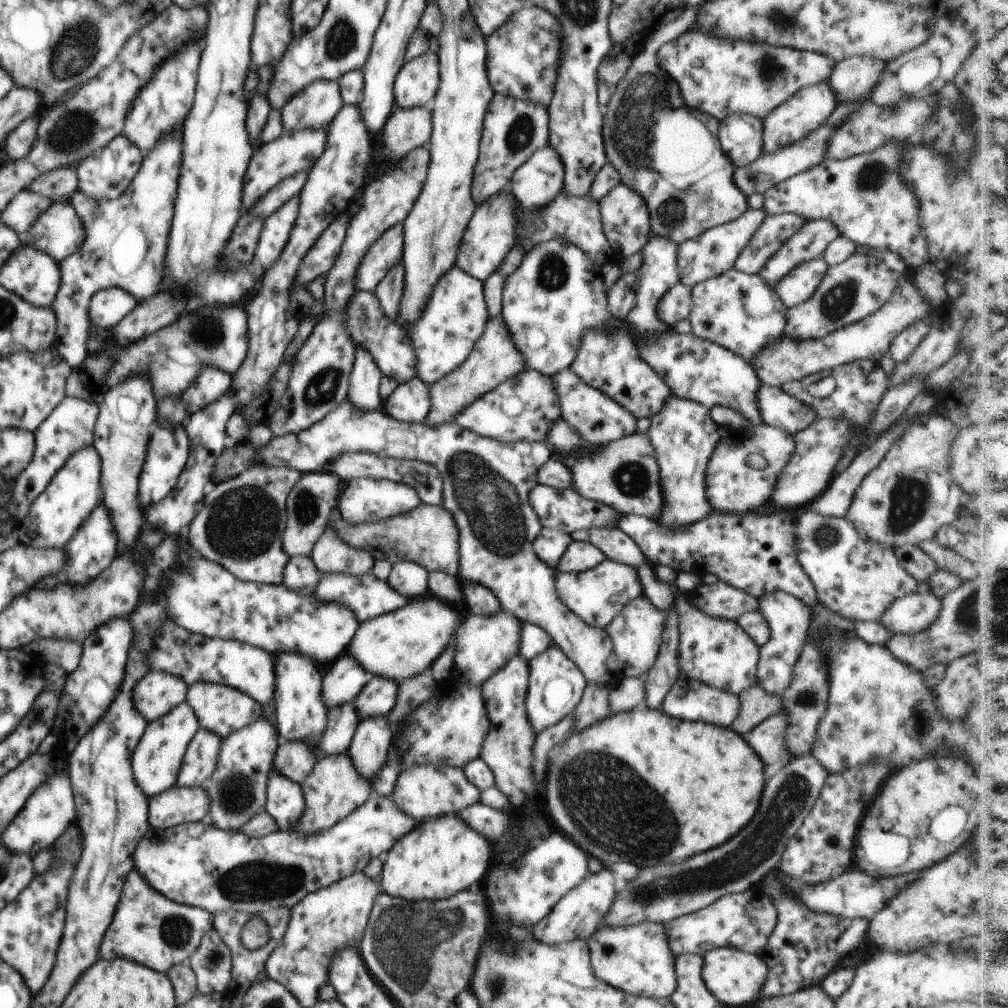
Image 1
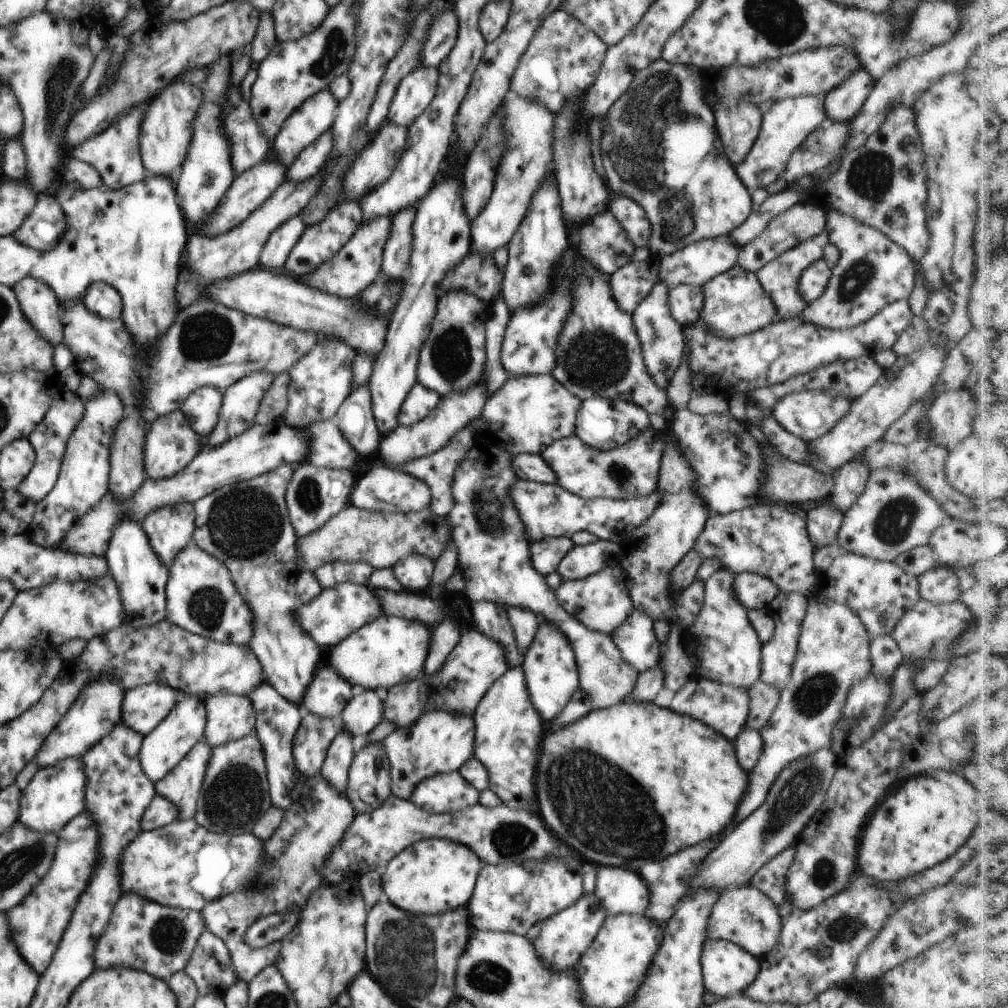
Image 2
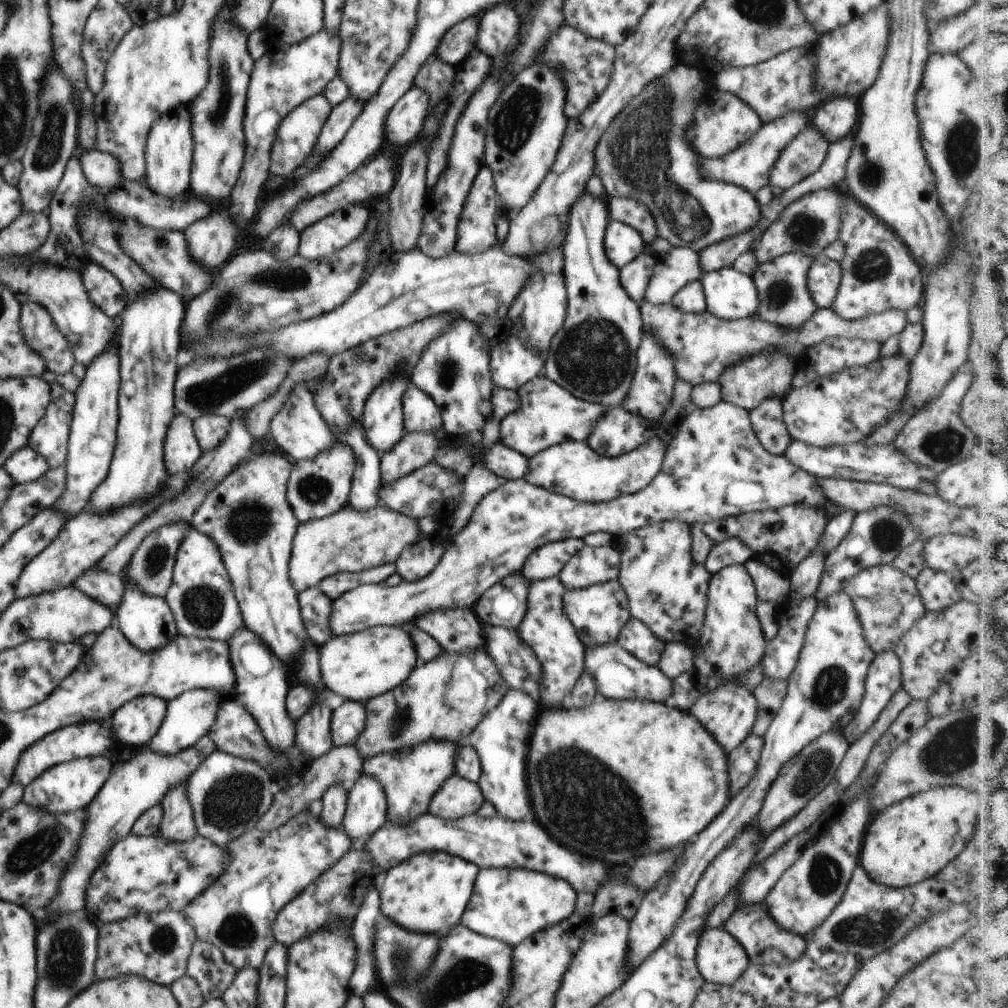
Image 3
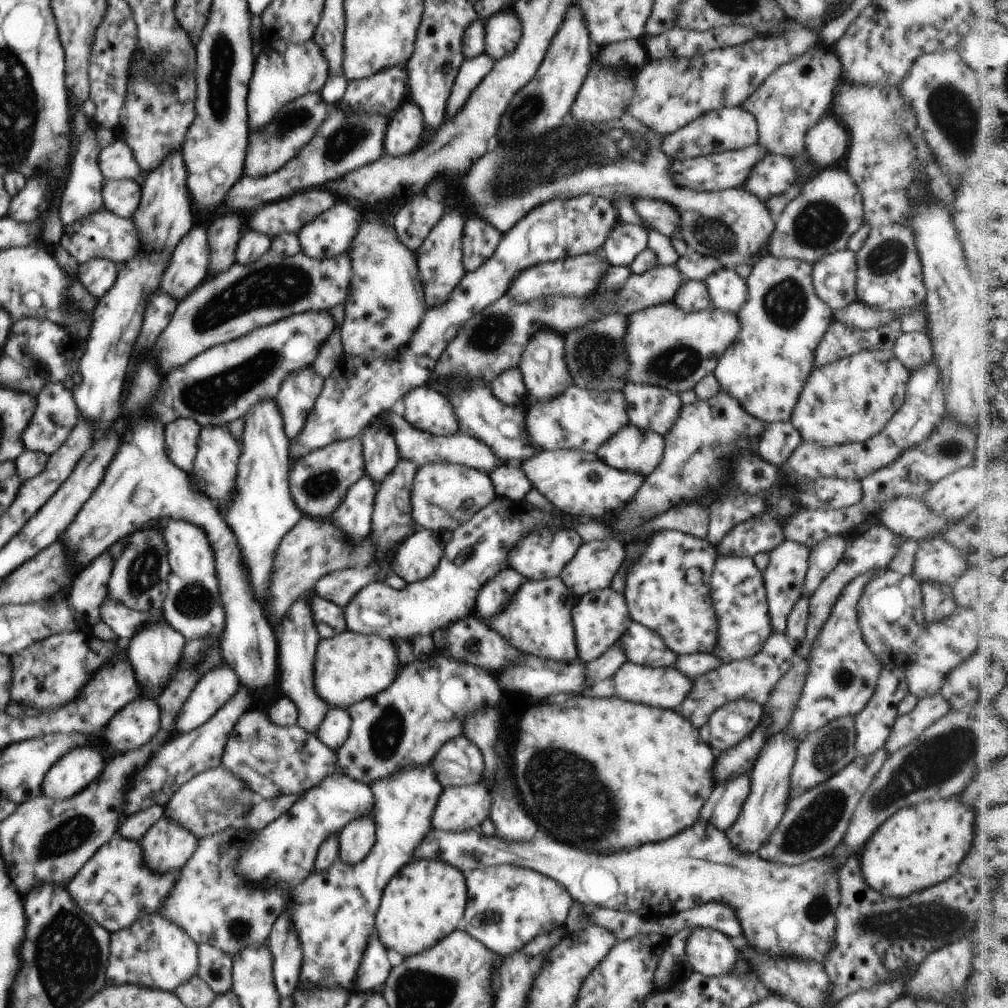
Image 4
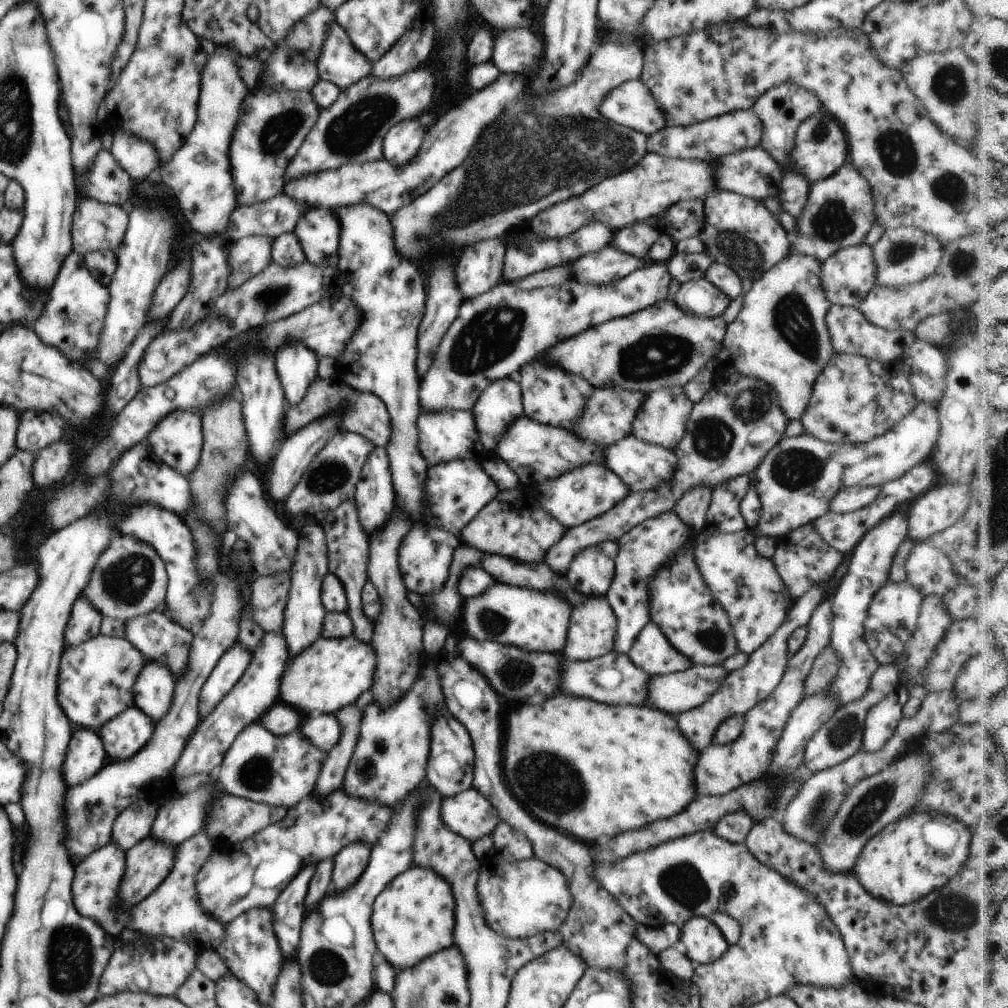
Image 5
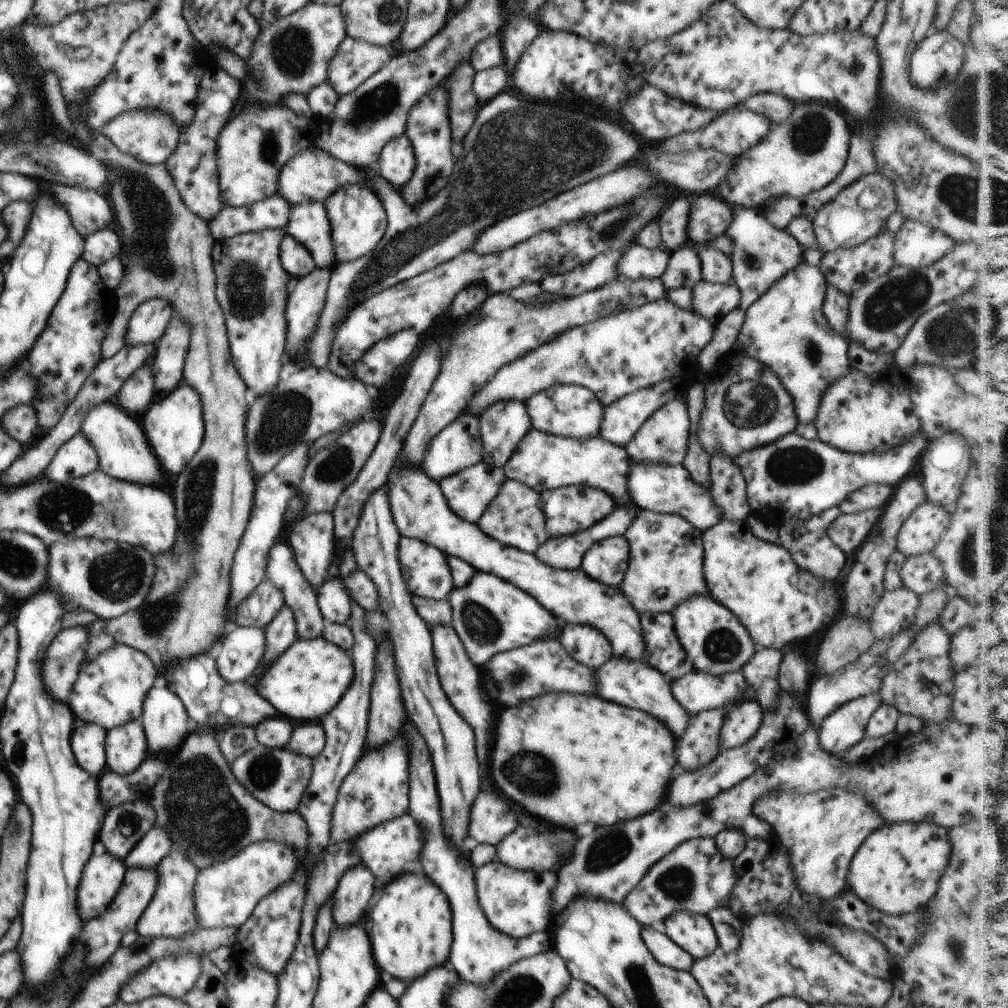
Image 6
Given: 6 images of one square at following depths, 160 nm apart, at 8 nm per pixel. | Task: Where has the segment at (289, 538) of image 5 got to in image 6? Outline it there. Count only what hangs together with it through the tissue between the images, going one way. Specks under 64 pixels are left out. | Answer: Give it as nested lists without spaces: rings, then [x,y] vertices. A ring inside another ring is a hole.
[[[274,546],[272,548],[272,564],[268,564],[268,568],[266,568],[266,578],[276,588],[280,588],[284,592],[284,596],[286,596],[285,604],[293,610],[295,616],[298,638],[315,639],[322,637],[321,634],[326,620],[321,615],[321,610],[317,603],[317,594],[311,584],[306,582],[306,577],[300,572],[300,568],[298,568],[298,564],[294,560],[294,554],[292,554],[292,550],[288,546]]]

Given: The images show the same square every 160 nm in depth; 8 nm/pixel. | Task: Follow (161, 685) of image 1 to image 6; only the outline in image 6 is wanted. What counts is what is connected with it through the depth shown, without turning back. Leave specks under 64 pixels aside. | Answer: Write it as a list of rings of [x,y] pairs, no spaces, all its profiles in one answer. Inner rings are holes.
[[[130,721],[107,731],[106,764],[112,772],[134,772],[146,759],[147,740],[140,721]]]

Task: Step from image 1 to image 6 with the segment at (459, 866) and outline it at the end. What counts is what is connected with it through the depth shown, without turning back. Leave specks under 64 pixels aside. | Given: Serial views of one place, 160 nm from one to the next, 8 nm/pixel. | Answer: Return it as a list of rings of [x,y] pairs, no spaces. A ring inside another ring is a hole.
[[[404,874],[384,886],[368,916],[374,960],[394,978],[412,982],[430,968],[446,964],[452,946],[450,904],[446,894],[422,874]]]

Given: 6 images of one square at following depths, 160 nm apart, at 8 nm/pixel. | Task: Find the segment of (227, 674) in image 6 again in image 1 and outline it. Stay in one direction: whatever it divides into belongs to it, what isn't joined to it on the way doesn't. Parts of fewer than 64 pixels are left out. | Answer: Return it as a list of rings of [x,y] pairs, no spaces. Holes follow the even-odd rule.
[[[186,702],[167,712],[154,722],[149,722],[144,734],[134,749],[132,757],[133,775],[146,796],[157,795],[175,785],[183,765],[187,746],[200,728],[194,709]]]

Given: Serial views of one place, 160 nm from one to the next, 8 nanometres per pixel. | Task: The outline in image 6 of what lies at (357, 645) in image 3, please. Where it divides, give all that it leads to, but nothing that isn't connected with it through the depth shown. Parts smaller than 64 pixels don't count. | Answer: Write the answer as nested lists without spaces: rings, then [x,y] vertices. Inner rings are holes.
[[[324,637],[297,638],[277,656],[257,682],[257,691],[284,718],[299,722],[318,722],[340,702],[346,686],[350,686],[354,670],[350,652],[341,649]]]

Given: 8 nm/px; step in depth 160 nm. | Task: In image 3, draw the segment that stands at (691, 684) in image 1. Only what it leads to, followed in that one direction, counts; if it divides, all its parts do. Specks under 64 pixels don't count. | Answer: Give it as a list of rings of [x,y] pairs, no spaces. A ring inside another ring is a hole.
[[[730,682],[703,694],[689,708],[688,712],[694,714],[702,726],[726,748],[732,752],[750,733],[757,719],[758,705],[756,697],[738,682]]]

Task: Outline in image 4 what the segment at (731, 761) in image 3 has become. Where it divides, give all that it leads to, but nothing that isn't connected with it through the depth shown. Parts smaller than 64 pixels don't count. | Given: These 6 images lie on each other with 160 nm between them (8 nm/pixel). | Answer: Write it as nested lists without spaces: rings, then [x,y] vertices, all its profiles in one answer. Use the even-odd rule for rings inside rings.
[[[750,771],[738,776],[738,778],[732,778],[724,786],[724,794],[722,794],[720,802],[716,804],[712,820],[710,820],[718,830],[728,830],[739,817],[738,814],[740,814],[750,792],[751,780],[749,774]]]

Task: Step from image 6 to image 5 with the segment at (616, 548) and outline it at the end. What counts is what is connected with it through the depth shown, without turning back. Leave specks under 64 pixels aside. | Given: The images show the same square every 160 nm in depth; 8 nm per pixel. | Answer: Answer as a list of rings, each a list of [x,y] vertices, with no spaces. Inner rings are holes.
[[[617,541],[589,546],[574,557],[564,576],[584,596],[604,598],[615,575],[614,558],[618,553]]]

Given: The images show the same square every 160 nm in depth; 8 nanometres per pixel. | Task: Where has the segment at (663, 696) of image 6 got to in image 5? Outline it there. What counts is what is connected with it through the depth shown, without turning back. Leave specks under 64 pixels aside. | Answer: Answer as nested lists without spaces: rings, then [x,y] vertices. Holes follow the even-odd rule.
[[[610,651],[591,661],[574,661],[564,658],[562,674],[562,690],[574,696],[586,696],[606,704],[646,704],[649,680],[651,675],[637,667],[629,660],[628,654]]]

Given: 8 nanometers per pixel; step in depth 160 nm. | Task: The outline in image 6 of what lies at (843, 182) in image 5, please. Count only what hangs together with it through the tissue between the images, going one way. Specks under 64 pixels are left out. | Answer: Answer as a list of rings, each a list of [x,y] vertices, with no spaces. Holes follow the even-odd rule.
[[[870,173],[860,177],[858,181],[838,193],[828,204],[825,204],[812,218],[813,229],[817,238],[818,250],[822,253],[837,248],[852,248],[865,240],[876,236],[885,228],[885,222],[897,210],[895,184],[882,173]],[[864,190],[880,194],[880,204],[875,208],[862,208],[858,198]]]

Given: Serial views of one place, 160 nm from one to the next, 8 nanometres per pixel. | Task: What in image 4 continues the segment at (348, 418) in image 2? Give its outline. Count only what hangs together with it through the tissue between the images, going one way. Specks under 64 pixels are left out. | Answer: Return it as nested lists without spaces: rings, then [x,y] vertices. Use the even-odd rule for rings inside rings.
[[[365,474],[349,488],[338,508],[328,517],[350,543],[357,545],[369,536],[376,493],[376,485]]]

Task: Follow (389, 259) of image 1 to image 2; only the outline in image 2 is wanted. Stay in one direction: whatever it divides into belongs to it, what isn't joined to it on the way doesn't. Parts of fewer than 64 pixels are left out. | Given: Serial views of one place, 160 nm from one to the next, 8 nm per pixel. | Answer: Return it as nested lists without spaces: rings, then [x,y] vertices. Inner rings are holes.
[[[372,218],[368,222],[362,222],[362,226],[356,230],[354,238],[342,250],[339,250],[329,261],[312,268],[314,272],[310,271],[302,278],[298,278],[298,282],[306,284],[310,288],[318,288],[322,292],[330,292],[334,296],[338,294],[342,298],[354,298],[370,282],[374,282],[374,278],[380,272],[382,248],[390,234],[390,224],[392,224],[390,218]]]

